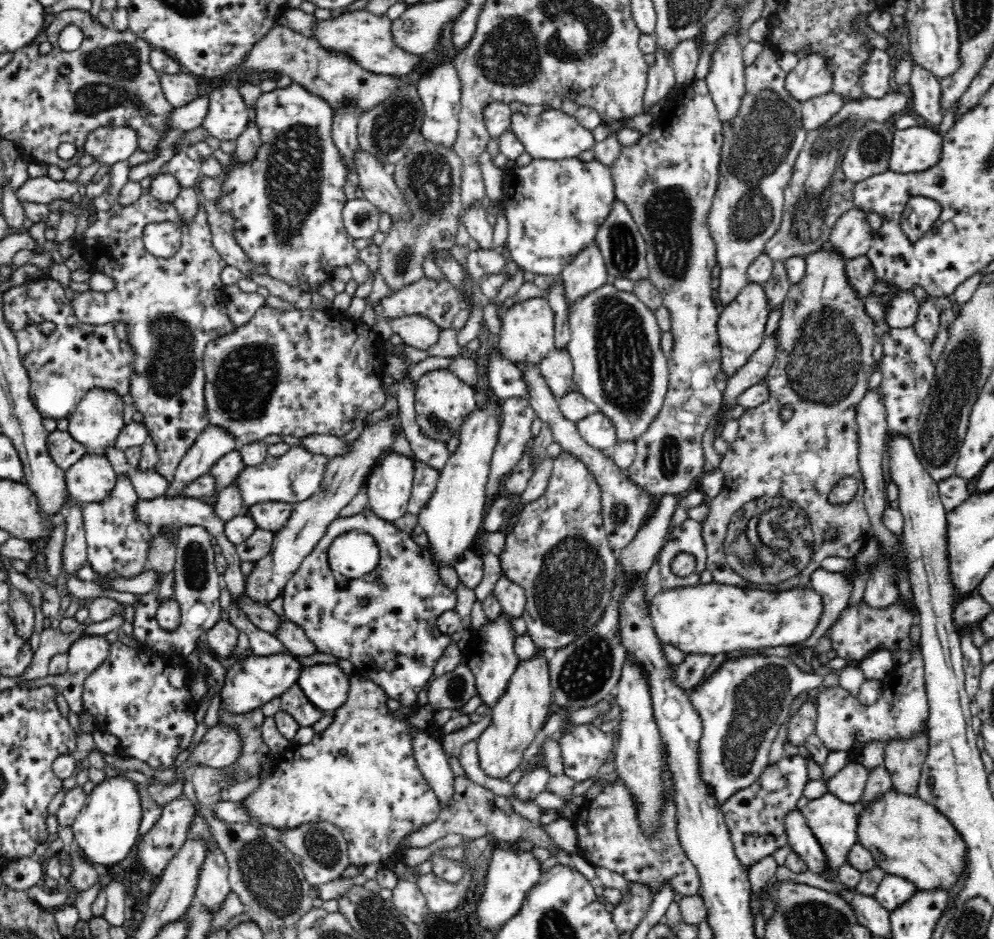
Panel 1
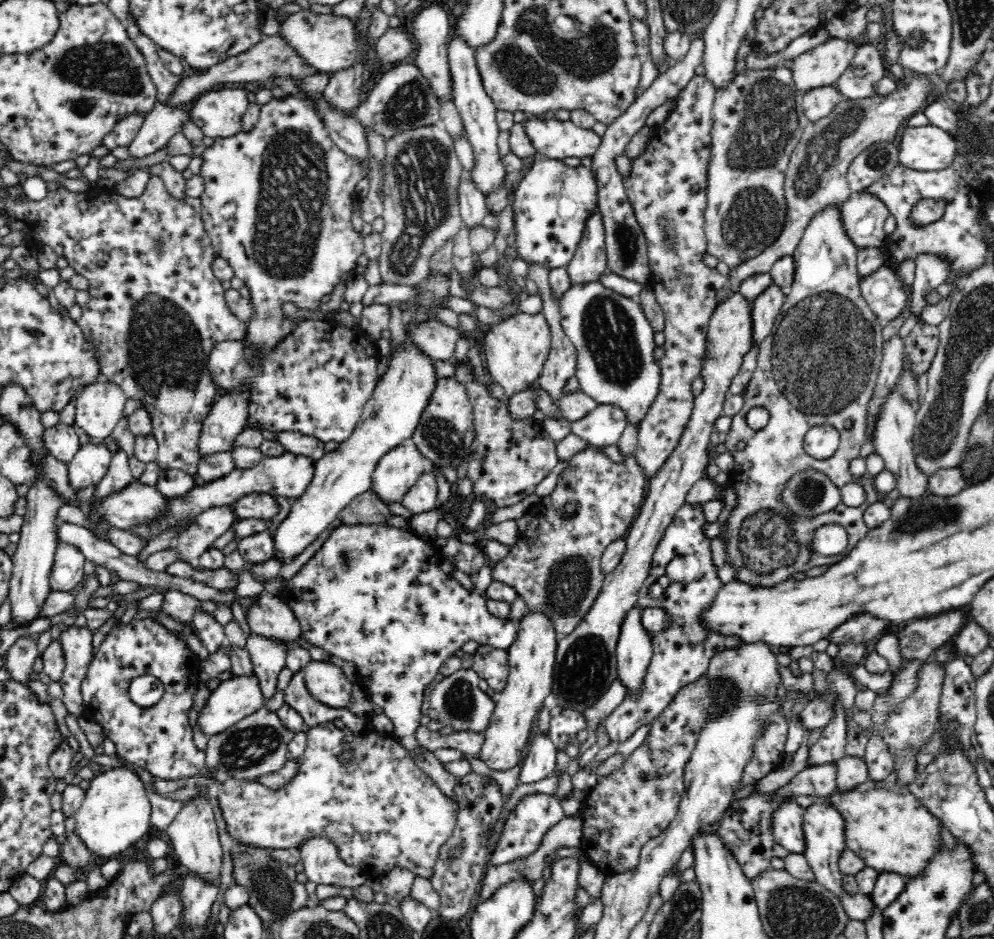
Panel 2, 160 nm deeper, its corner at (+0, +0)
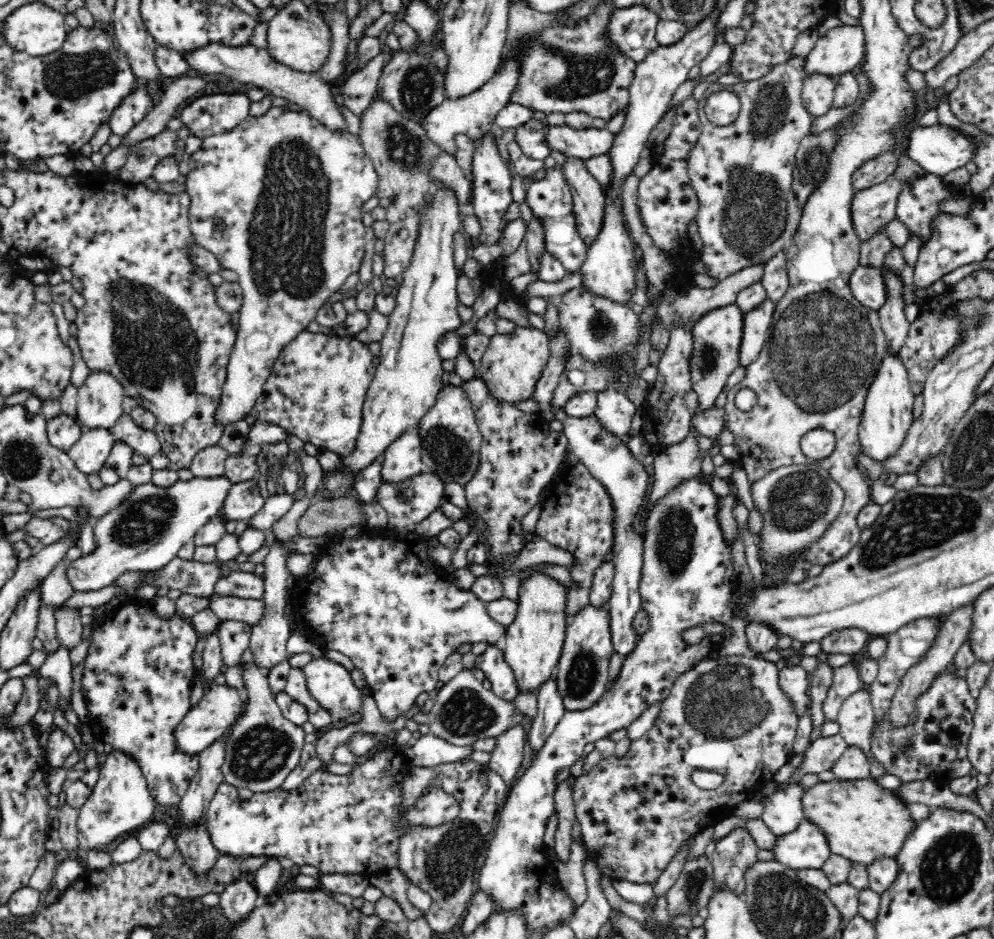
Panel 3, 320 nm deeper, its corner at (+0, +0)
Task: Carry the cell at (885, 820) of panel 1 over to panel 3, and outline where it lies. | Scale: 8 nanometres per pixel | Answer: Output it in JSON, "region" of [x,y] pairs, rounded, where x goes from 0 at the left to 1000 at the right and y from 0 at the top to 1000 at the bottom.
{"region":[[[879,830],[831,831],[809,839],[807,859],[809,873],[819,876],[833,896],[836,909],[847,911],[858,919],[877,920],[892,912],[900,914],[921,874],[898,840],[887,838]]]}

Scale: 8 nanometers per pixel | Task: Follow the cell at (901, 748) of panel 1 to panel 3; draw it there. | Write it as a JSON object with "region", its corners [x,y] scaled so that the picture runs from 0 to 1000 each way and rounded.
{"region":[[[977,641],[977,643],[964,647],[944,659],[944,675],[942,675],[942,679],[940,679],[940,686],[932,692],[932,696],[928,699],[928,703],[921,709],[918,709],[918,711],[907,720],[899,743],[897,743],[896,753],[894,754],[894,765],[896,765],[896,768],[901,773],[909,773],[909,771],[915,767],[915,760],[918,760],[918,756],[920,756],[920,753],[918,753],[920,741],[930,739],[934,733],[937,733],[938,726],[940,726],[944,720],[957,714],[961,696],[964,694],[964,691],[974,683],[979,651],[980,641]]]}

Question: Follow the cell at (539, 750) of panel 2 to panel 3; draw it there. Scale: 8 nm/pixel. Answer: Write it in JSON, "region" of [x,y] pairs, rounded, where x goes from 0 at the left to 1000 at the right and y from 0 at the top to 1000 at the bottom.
{"region":[[[557,718],[550,726],[540,734],[540,758],[535,767],[533,781],[530,788],[535,793],[537,801],[547,794],[552,782],[557,780],[565,761],[569,758],[565,740],[560,735],[561,724]]]}

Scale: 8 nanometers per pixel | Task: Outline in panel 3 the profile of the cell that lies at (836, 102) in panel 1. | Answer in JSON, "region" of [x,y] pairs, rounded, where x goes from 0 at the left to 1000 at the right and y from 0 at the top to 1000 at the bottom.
{"region":[[[813,80],[806,97],[807,108],[817,125],[829,124],[839,108],[841,89],[831,80]]]}

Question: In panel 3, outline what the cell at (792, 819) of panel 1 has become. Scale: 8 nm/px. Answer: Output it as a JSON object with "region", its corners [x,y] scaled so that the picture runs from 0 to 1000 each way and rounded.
{"region":[[[789,833],[781,834],[777,846],[767,847],[767,874],[781,890],[795,888],[809,872],[808,841],[804,833]]]}

